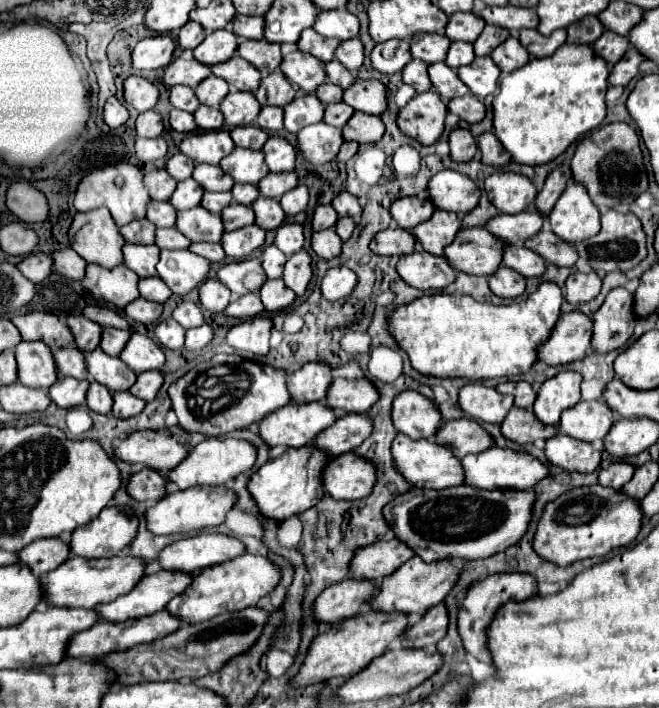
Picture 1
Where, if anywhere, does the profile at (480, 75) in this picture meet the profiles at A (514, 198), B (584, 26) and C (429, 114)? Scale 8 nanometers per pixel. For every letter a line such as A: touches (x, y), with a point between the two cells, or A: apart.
A: apart
B: apart
C: apart

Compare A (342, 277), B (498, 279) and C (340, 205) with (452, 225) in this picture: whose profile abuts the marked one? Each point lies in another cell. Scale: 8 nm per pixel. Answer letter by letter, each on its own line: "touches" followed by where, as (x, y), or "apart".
A: apart
B: apart
C: apart

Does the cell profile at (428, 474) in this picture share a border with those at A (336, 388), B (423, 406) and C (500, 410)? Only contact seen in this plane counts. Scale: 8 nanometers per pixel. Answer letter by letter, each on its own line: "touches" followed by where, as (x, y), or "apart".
A: apart
B: touches (415, 439)
C: apart

